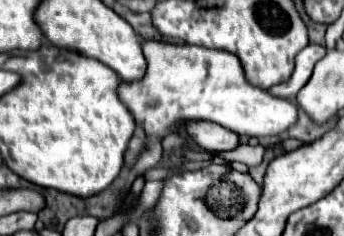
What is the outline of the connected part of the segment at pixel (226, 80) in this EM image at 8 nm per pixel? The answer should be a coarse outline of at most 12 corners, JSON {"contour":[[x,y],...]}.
{"contour":[[143,39],[145,75],[119,99],[161,161],[187,119],[279,135],[295,105],[245,81],[233,53]]}

